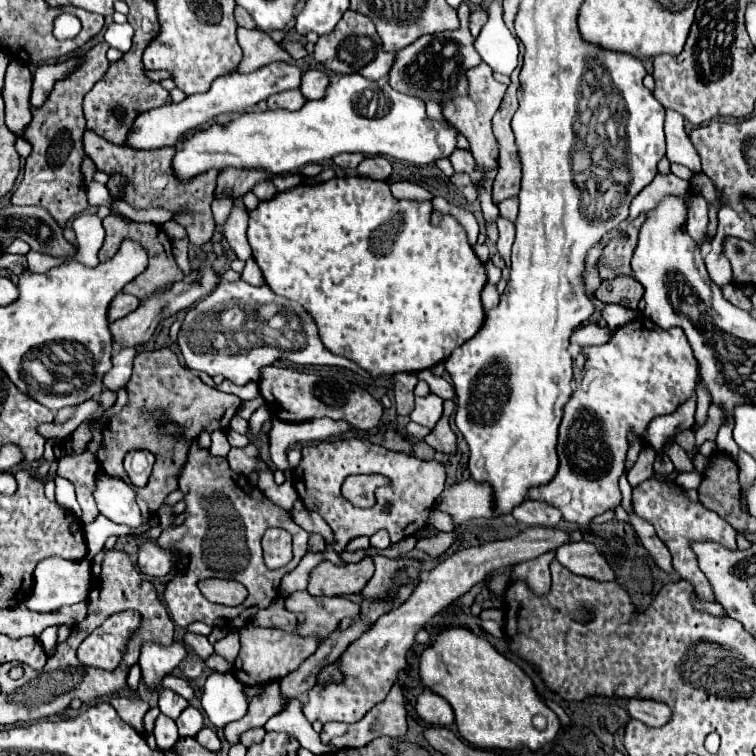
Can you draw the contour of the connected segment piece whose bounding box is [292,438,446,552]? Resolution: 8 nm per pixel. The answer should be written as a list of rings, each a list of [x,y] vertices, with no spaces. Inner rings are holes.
[[[322,440],[302,448],[302,460],[294,470],[292,482],[308,510],[316,510],[334,530],[334,550],[342,552],[346,542],[354,536],[372,536],[386,528],[392,542],[414,536],[428,524],[428,516],[436,506],[438,496],[444,490],[446,472],[440,462],[418,460],[408,454],[392,452],[384,446],[376,446],[368,440]],[[350,474],[386,474],[392,484],[378,490],[378,502],[372,508],[352,506],[342,494],[340,486]]]

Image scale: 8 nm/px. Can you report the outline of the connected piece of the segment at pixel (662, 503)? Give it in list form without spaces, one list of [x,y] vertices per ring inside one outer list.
[[[644,480],[642,484],[634,486],[632,488],[632,504],[634,504],[634,512],[642,520],[650,522],[654,526],[658,538],[662,542],[666,542],[668,550],[672,552],[674,570],[680,574],[680,578],[688,580],[702,600],[716,602],[712,584],[708,582],[706,574],[702,574],[702,570],[698,566],[698,558],[694,556],[692,544],[698,542],[698,540],[712,540],[716,544],[722,544],[728,550],[736,550],[736,532],[734,532],[734,528],[726,520],[722,520],[718,514],[704,508],[700,502],[688,500],[676,488],[668,488],[664,484],[658,484],[656,480]]]

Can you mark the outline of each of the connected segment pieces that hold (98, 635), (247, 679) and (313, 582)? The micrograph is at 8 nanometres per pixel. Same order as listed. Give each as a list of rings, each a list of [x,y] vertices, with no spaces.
[[[133,610],[113,614],[80,644],[78,660],[104,670],[118,668],[126,654],[128,640],[140,628],[140,622],[140,614]]]
[[[244,626],[240,630],[240,654],[234,662],[234,676],[248,686],[254,684],[268,684],[272,680],[278,680],[290,672],[294,672],[314,650],[316,650],[318,638],[302,638],[298,634],[288,634],[274,628],[254,628]]]
[[[362,558],[356,564],[336,566],[328,560],[320,562],[308,582],[308,592],[314,596],[342,596],[342,594],[358,594],[362,584],[372,576],[374,562],[372,558]]]

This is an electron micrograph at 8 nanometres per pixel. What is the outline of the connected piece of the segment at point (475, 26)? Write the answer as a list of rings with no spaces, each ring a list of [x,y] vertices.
[[[474,8],[472,10],[472,14],[470,14],[470,32],[475,38],[482,30],[482,26],[486,24],[486,20],[488,20],[486,10],[482,10],[482,8]]]

